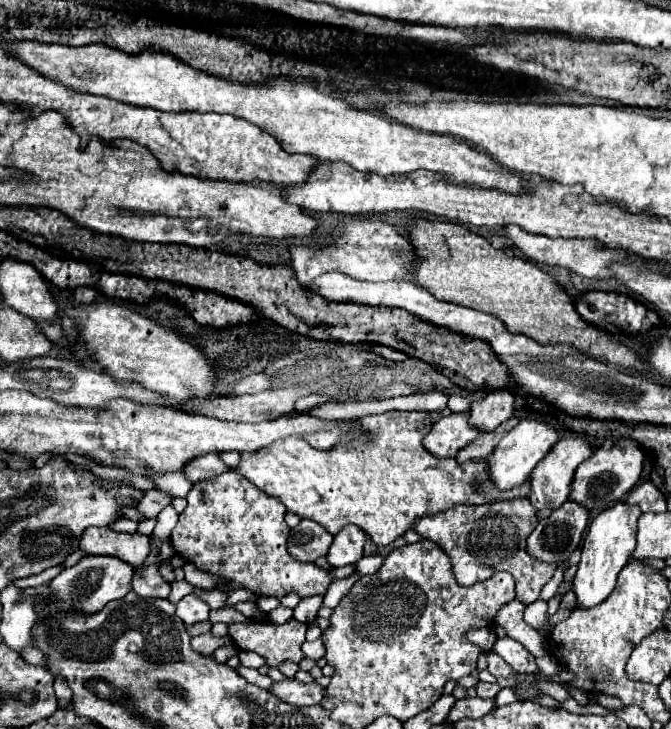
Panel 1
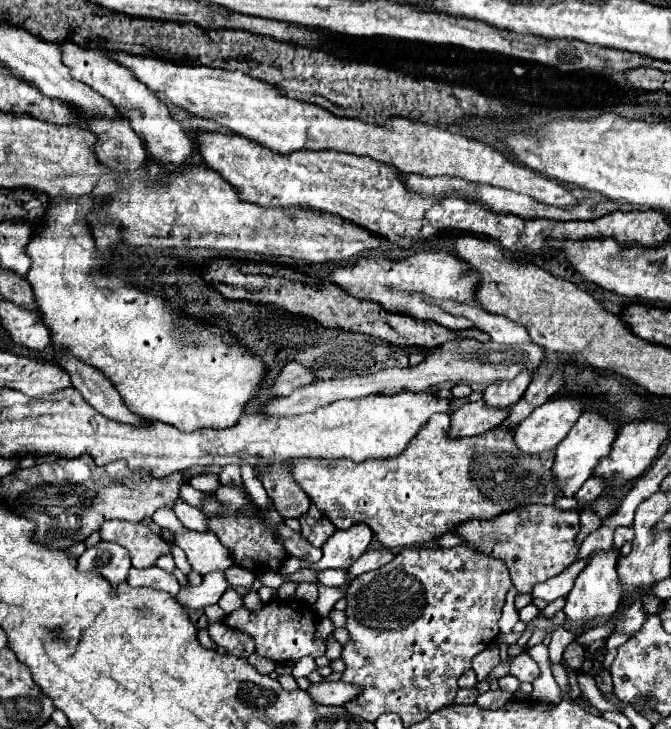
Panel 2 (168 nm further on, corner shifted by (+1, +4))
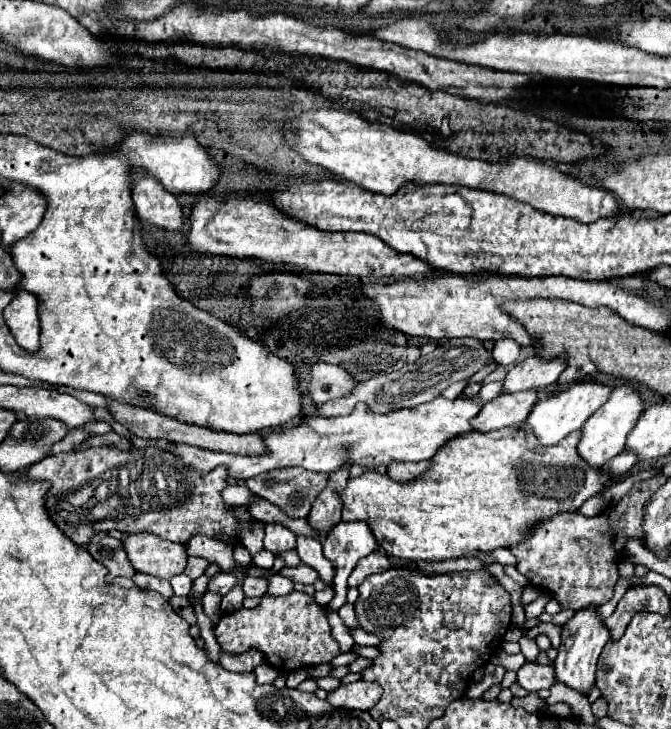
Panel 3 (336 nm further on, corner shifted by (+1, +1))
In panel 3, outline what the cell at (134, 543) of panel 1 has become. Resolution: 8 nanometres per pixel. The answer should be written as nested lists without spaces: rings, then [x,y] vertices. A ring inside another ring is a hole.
[[[151,532],[123,534],[123,546],[137,572],[169,580],[185,568],[185,546],[161,540]]]

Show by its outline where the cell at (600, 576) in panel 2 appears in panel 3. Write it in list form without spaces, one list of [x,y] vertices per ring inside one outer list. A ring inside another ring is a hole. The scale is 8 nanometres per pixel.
[[[587,606],[587,608],[581,608],[581,610],[575,610],[573,618],[563,624],[563,632],[561,632],[561,648],[559,648],[559,654],[555,658],[555,676],[557,680],[565,682],[567,686],[587,694],[589,688],[593,686],[595,682],[595,668],[597,668],[597,658],[603,650],[603,646],[609,642],[611,634],[609,634],[609,628],[605,626],[603,622],[603,616],[599,614],[597,606]]]

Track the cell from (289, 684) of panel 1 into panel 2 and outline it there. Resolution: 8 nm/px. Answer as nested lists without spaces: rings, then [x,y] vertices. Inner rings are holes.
[[[323,681],[323,683],[313,683],[309,689],[309,695],[315,703],[321,705],[345,705],[349,703],[349,699],[357,697],[357,693],[361,693],[359,685],[349,685],[343,681]]]

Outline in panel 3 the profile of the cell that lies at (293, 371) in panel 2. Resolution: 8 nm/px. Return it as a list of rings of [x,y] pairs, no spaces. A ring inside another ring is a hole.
[[[317,362],[311,366],[311,382],[307,392],[315,404],[323,404],[325,400],[349,394],[353,384],[357,384],[357,380],[353,380],[343,368]]]

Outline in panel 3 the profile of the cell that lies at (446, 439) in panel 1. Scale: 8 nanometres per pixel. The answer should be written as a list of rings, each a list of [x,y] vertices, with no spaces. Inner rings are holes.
[[[535,392],[501,394],[491,402],[485,402],[479,414],[469,422],[477,432],[491,432],[505,426],[515,426],[525,420],[537,400]]]

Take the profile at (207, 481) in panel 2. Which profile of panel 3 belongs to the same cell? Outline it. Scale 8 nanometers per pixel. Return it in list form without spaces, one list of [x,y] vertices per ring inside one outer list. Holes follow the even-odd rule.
[[[233,484],[233,486],[223,488],[221,496],[223,496],[225,504],[229,504],[229,506],[247,506],[249,500],[251,500],[251,492],[249,492],[249,488],[239,486],[239,484]]]

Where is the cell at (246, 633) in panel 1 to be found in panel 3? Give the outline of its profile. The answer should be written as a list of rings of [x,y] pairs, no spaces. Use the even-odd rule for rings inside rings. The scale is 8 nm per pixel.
[[[291,592],[279,598],[265,594],[259,606],[225,614],[215,626],[215,636],[225,652],[245,652],[249,648],[257,648],[265,654],[267,662],[283,674],[303,666],[331,662],[339,654],[339,644],[331,638],[331,628],[323,608],[305,592]]]

